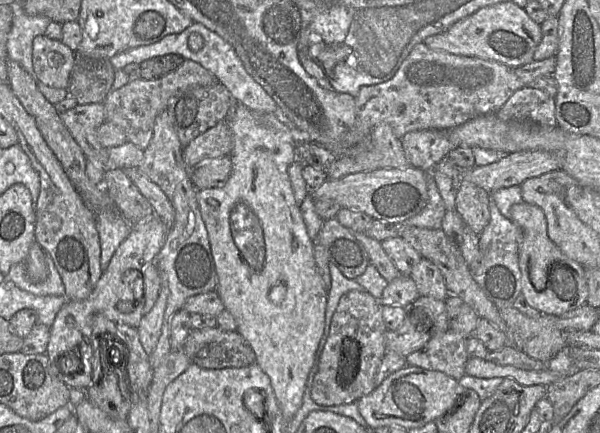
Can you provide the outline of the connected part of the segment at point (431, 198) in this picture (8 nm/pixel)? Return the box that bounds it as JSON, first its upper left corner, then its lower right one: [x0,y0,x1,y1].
[402,171,446,229]

